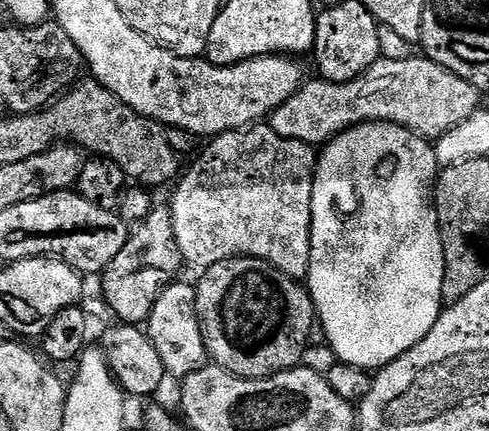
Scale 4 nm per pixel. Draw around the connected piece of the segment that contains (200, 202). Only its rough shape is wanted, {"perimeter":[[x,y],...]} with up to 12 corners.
{"perimeter":[[213,137],[170,200],[197,270],[310,268],[315,149]]}

